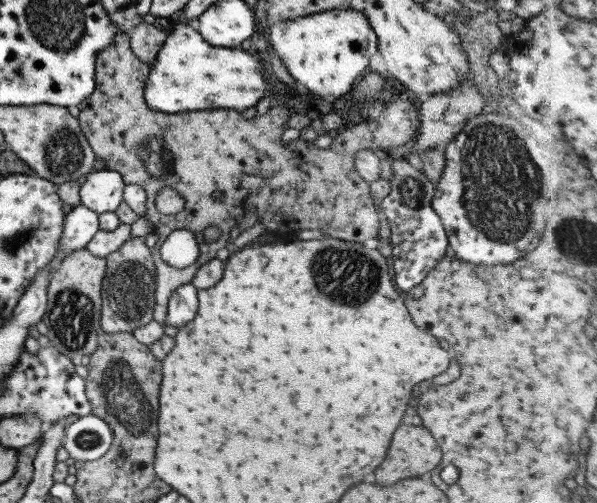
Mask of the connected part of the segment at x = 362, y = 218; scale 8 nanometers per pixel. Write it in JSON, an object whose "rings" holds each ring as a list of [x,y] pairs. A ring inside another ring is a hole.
{"rings":[[[117,33],[114,36],[114,42],[109,47],[105,47],[102,51],[98,52],[98,58],[96,60],[95,65],[95,76],[96,76],[96,87],[92,92],[92,95],[89,99],[83,100],[82,103],[77,105],[79,108],[79,122],[81,130],[83,134],[87,137],[89,144],[92,145],[93,153],[95,153],[97,159],[103,160],[105,162],[105,168],[113,169],[115,172],[119,172],[123,177],[124,183],[128,184],[138,184],[145,189],[145,192],[148,196],[147,210],[144,214],[144,217],[151,220],[153,226],[153,232],[158,234],[158,240],[156,244],[151,248],[152,249],[152,257],[154,260],[154,265],[157,267],[157,280],[156,280],[156,292],[155,292],[155,304],[154,304],[154,319],[157,322],[160,322],[163,326],[166,326],[167,320],[167,311],[168,311],[168,302],[170,296],[174,294],[174,290],[187,284],[194,277],[194,274],[199,270],[199,267],[202,264],[205,264],[207,261],[210,261],[212,258],[217,256],[217,250],[221,250],[221,248],[225,247],[227,241],[232,239],[230,237],[230,232],[233,227],[237,227],[240,222],[243,220],[243,217],[248,212],[257,211],[259,219],[257,223],[263,223],[265,225],[265,232],[257,237],[256,240],[259,242],[267,242],[267,240],[273,240],[273,238],[279,238],[279,242],[283,240],[289,240],[289,238],[297,238],[297,233],[300,230],[320,230],[323,229],[325,232],[331,234],[334,239],[341,239],[349,244],[361,244],[365,240],[369,240],[369,238],[375,238],[378,236],[378,228],[381,226],[381,220],[379,219],[379,207],[375,203],[374,198],[371,196],[369,183],[367,183],[359,172],[357,172],[354,166],[354,156],[359,152],[359,150],[369,150],[369,151],[377,151],[378,149],[390,149],[393,146],[401,146],[404,145],[409,140],[414,140],[417,136],[418,128],[420,127],[420,120],[417,120],[417,110],[415,110],[415,106],[413,104],[409,104],[409,102],[403,102],[403,100],[397,100],[397,102],[388,103],[385,106],[377,109],[375,114],[375,122],[369,122],[369,124],[359,124],[359,126],[354,126],[353,128],[342,129],[341,133],[335,138],[332,139],[332,144],[326,148],[325,150],[321,150],[321,148],[316,147],[313,142],[301,140],[300,138],[294,139],[291,142],[281,145],[281,136],[283,132],[287,128],[284,128],[285,122],[287,122],[294,111],[294,106],[291,102],[287,101],[287,99],[282,98],[275,100],[272,103],[270,109],[261,116],[255,116],[252,119],[245,119],[243,117],[243,113],[241,110],[233,110],[232,107],[217,107],[215,109],[207,109],[205,112],[181,112],[181,114],[175,114],[175,116],[171,116],[171,114],[163,114],[163,112],[155,112],[155,109],[152,109],[144,99],[144,90],[146,85],[146,80],[151,69],[151,64],[144,63],[135,56],[135,53],[130,49],[130,36]],[[153,136],[167,136],[167,144],[163,144],[163,140],[159,140],[159,138],[153,138]],[[162,188],[172,188],[177,192],[181,193],[181,196],[185,199],[185,206],[181,212],[172,215],[166,215],[160,213],[156,207],[156,198],[159,194],[159,191]],[[213,192],[222,192],[223,198],[220,201],[216,201],[213,199]],[[209,226],[216,226],[221,231],[221,235],[218,240],[209,243],[205,241],[203,237],[203,232],[205,232],[205,228],[209,228]],[[173,230],[190,230],[195,235],[197,240],[197,244],[200,250],[199,257],[197,258],[197,262],[194,265],[189,265],[184,269],[176,269],[175,267],[168,265],[161,259],[161,255],[159,253],[159,249],[165,239]]]}

